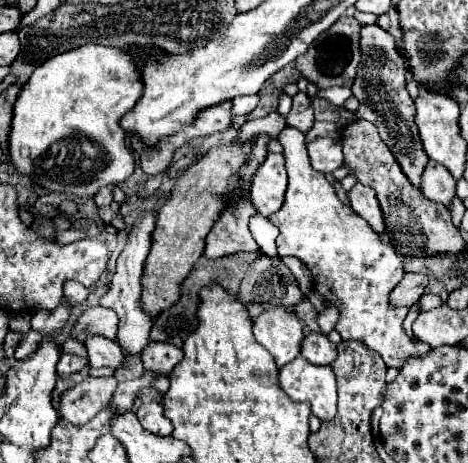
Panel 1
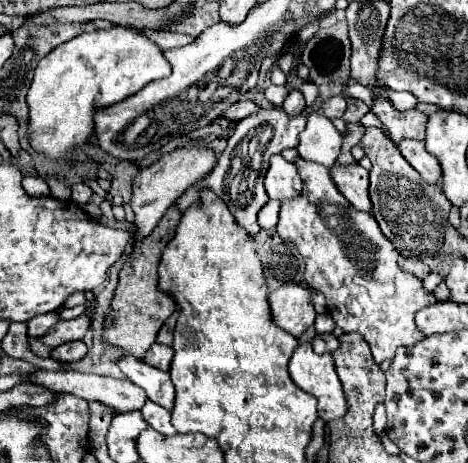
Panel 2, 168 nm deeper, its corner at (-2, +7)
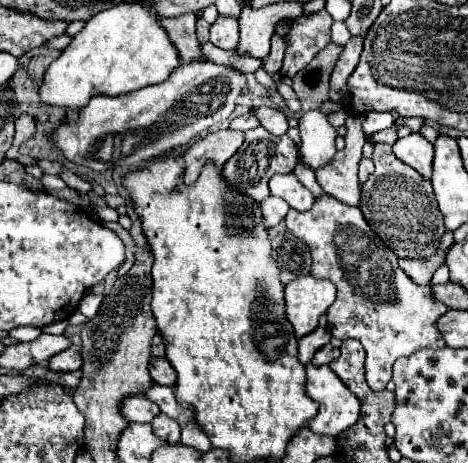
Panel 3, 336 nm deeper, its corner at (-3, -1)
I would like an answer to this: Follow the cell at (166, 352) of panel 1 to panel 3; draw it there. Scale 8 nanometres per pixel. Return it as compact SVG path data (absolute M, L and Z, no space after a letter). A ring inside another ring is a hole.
M166 358L150 360L150 376L156 384L164 384L164 386L174 386L174 382L176 382L176 372Z

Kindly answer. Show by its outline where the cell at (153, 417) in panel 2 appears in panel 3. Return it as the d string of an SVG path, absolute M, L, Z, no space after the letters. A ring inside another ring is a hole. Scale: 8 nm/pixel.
M158 414L150 422L150 426L152 426L152 432L156 432L156 436L160 436L164 442L168 442L168 444L178 444L180 442L180 426L172 418L168 418L164 414Z

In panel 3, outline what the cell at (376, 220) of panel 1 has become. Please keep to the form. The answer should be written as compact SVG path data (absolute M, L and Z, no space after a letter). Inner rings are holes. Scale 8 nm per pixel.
M358 116L346 118L346 146L336 152L334 160L326 168L316 170L316 180L322 190L336 200L358 206L360 204L360 182L358 182L358 164L362 160L362 146L366 142L366 134L360 126Z

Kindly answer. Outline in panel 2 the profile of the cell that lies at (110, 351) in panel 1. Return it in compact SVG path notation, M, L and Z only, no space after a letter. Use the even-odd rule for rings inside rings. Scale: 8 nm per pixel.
M123 356L119 360L121 372L137 386L145 390L149 400L163 406L165 410L173 410L175 402L175 388L167 372L159 372L157 368L151 368L143 360L135 360L133 356Z

